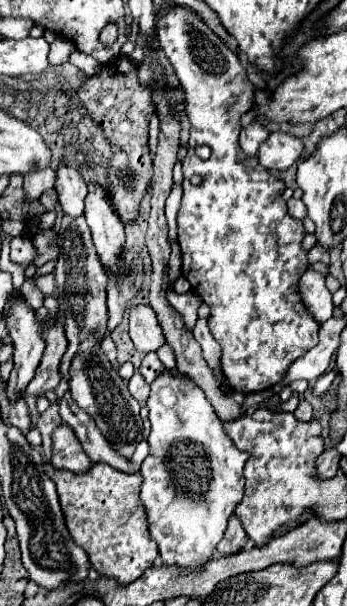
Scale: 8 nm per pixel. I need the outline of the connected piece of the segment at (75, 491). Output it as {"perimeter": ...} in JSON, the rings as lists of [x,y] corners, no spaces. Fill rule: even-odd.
{"perimeter":[[[67,424],[59,426],[53,432],[51,464],[57,468],[49,470],[49,476],[53,476],[55,480],[67,528],[75,544],[89,554],[91,566],[101,576],[115,578],[123,586],[137,580],[147,568],[153,566],[159,554],[157,544],[149,534],[145,508],[141,500],[137,500],[141,474],[125,474],[121,470],[113,470],[109,464],[93,464],[85,454],[81,442],[77,440],[75,432]]]}

